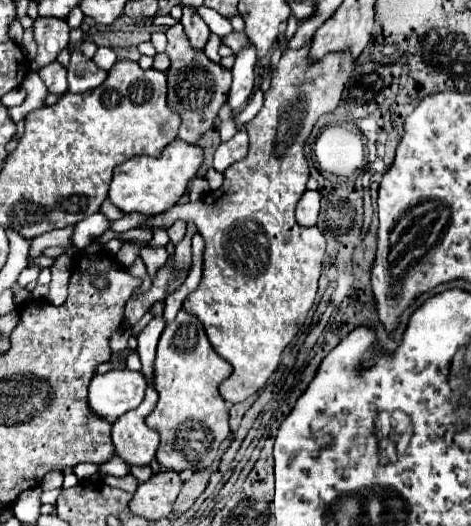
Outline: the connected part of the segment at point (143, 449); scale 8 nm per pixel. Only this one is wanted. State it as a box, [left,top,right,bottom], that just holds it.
[112,386,160,466]

